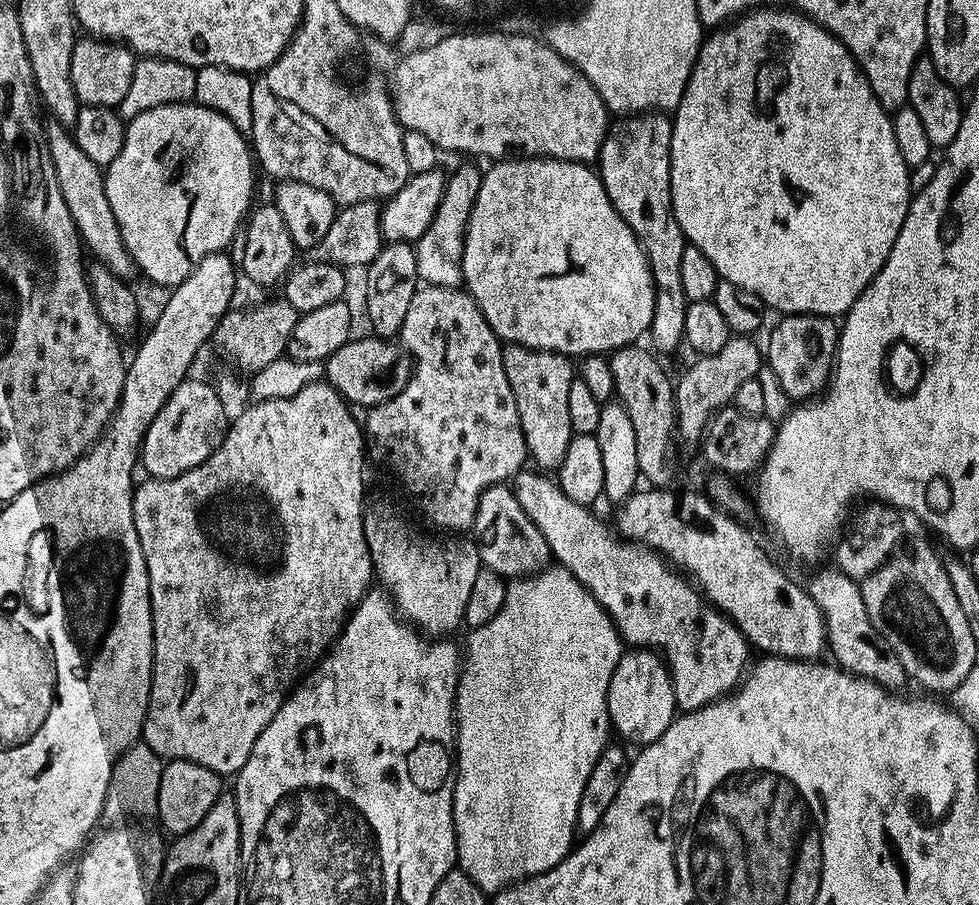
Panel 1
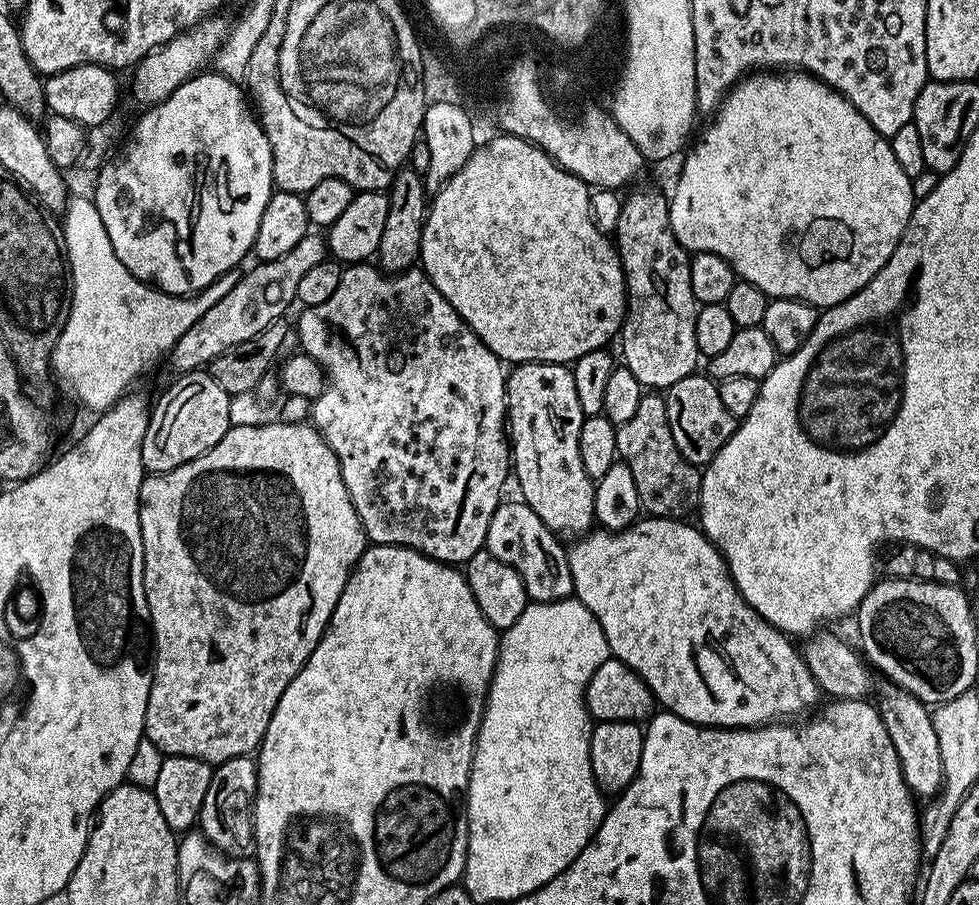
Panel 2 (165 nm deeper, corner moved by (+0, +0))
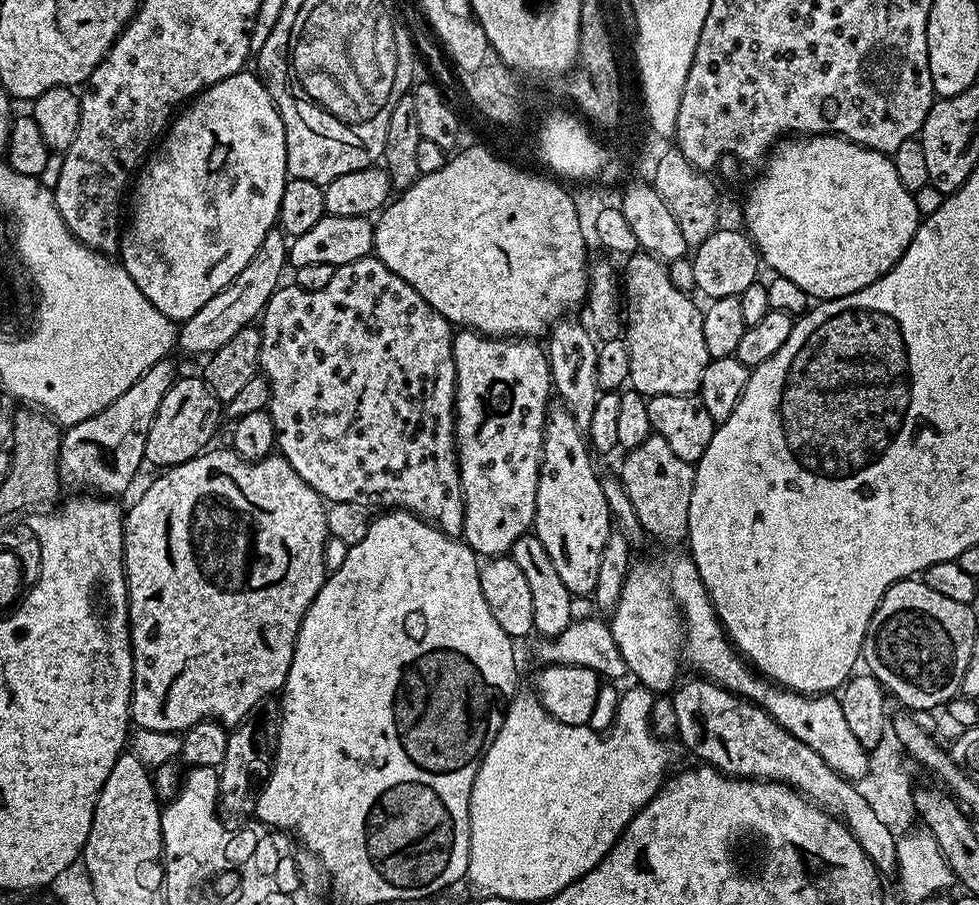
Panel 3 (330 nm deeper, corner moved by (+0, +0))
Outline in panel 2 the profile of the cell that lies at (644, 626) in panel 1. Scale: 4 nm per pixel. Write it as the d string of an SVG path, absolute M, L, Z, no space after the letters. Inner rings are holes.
M648 516L641 518L626 530L621 532L606 532L589 530L575 541L573 548L567 549L568 565L572 575L572 591L575 599L580 600L598 618L602 626L602 634L606 634L609 653L620 660L632 672L644 679L646 686L652 691L655 703L661 709L667 710L680 717L681 721L713 728L755 728L777 722L788 722L791 716L803 717L811 713L821 703L822 693L814 674L806 666L801 649L795 648L793 641L785 633L780 632L761 618L758 613L742 598L736 589L736 583L728 573L728 564L707 536L695 523L684 524L683 519L670 516Z

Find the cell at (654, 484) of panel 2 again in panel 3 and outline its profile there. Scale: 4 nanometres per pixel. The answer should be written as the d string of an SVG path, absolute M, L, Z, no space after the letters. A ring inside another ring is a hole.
M655 434L648 436L642 446L627 449L623 453L618 479L626 490L642 522L645 533L656 540L665 540L668 544L687 541L690 522L690 494L696 485L696 469L687 464L666 442L666 438Z

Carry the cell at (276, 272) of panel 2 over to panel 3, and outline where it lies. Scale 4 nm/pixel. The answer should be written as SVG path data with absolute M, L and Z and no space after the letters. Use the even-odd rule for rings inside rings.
M171 359L160 360L122 398L114 398L106 410L71 425L60 438L60 479L80 494L120 498L145 463L146 438L162 398L172 389L178 373Z

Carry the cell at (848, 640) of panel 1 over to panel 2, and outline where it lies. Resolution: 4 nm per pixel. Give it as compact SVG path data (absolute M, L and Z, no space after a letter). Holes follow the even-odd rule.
M891 682L883 686L884 697L881 698L880 704L878 703L878 711L886 726L886 734L890 734L890 742L894 742L904 785L909 788L913 797L935 797L944 786L944 770L929 705Z

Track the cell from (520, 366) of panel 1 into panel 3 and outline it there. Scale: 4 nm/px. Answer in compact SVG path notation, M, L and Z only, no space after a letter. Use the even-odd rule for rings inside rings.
M563 406L549 407L544 423L534 534L546 546L562 586L576 598L595 593L602 546L606 546L610 531L608 503L600 485L601 477L592 469L591 455L589 441L571 414Z

